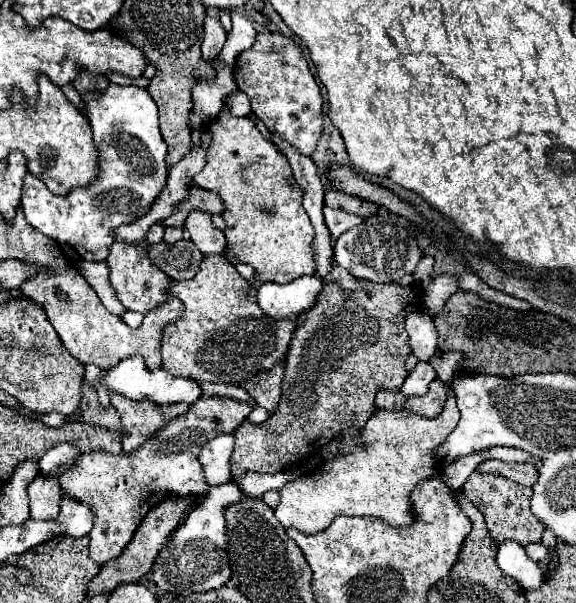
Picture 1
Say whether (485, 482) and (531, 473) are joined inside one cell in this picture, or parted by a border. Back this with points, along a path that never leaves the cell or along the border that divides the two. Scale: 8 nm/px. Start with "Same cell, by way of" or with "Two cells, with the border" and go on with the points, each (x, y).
Two cells, with the border (476, 470), (485, 473), (496, 473), (497, 475), (507, 477), (511, 481), (515, 481), (515, 483), (532, 487)

